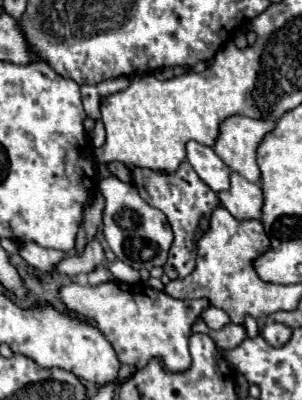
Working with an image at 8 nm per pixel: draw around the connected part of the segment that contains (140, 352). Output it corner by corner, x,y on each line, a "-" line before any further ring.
108,281
98,287
70,283
58,289
58,299
70,313
76,313
84,321
94,323
112,349
120,363
142,369
150,359
160,359
162,367
170,373
182,373
190,369
192,359
188,351
188,339
192,325
200,319
200,313
210,305
208,299
174,299
164,291
156,291
144,283
122,283

